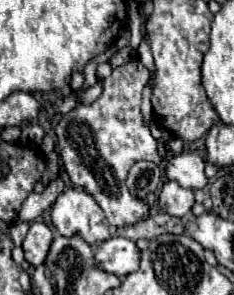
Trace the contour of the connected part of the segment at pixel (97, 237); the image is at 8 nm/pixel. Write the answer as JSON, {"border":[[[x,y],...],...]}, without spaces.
{"border":[[[66,188],[52,206],[52,224],[62,236],[80,236],[88,244],[100,244],[112,238],[110,224],[94,202],[80,188]]]}

